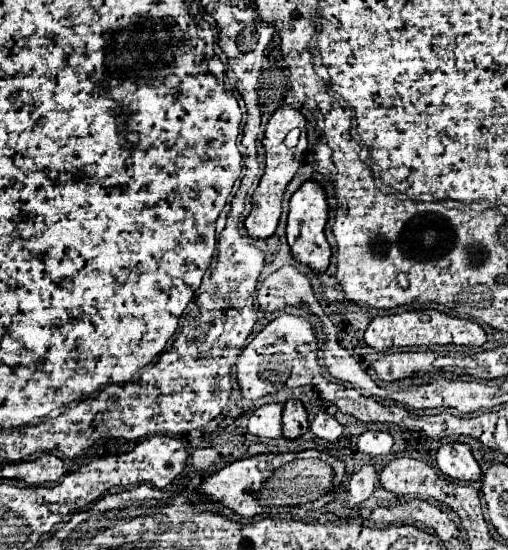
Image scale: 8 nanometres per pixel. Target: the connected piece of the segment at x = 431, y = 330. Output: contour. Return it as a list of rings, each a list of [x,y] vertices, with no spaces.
[[[417,309],[417,311],[403,311],[393,315],[391,313],[375,315],[365,331],[365,341],[377,351],[387,351],[391,347],[407,347],[407,345],[445,345],[445,343],[479,347],[487,341],[487,333],[479,323],[471,319],[459,319],[439,309]]]

